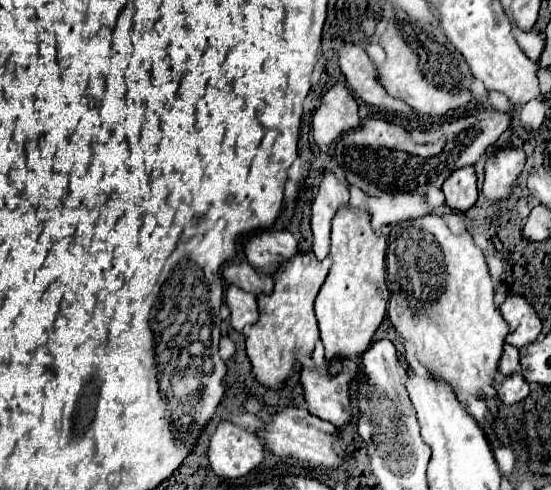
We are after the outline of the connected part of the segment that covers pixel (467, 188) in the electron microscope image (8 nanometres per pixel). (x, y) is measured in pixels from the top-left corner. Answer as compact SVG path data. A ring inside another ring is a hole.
M471 166L455 170L443 184L443 194L451 210L467 212L477 202L477 178Z

